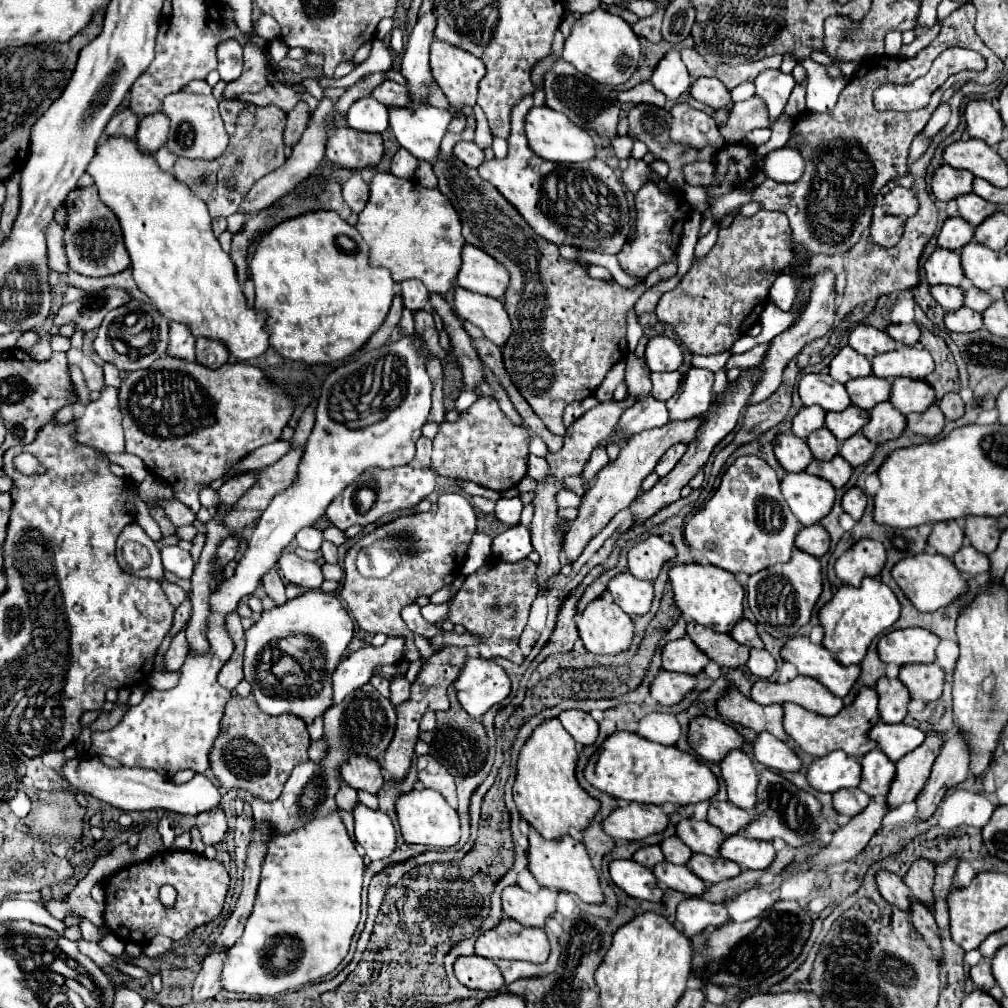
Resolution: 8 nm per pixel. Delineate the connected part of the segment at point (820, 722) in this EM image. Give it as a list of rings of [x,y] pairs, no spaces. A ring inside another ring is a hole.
[[[863,686],[855,696],[853,704],[845,706],[833,718],[823,718],[821,714],[813,714],[797,704],[783,704],[783,728],[795,740],[795,744],[811,754],[811,756],[825,756],[833,750],[845,750],[849,756],[863,756],[873,750],[877,744],[867,738],[867,732],[879,720],[877,712],[877,692],[873,688]]]

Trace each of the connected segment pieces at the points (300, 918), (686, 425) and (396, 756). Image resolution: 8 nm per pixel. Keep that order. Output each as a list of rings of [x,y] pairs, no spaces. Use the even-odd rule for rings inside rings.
[[[337,812],[315,818],[267,846],[261,882],[245,932],[223,964],[223,988],[251,996],[275,996],[331,974],[347,956],[361,914],[363,858]],[[273,956],[297,956],[291,968],[275,968]]]
[[[699,416],[697,420],[683,420],[683,422],[667,422],[661,428],[655,430],[645,430],[637,436],[633,436],[633,440],[627,440],[621,448],[621,454],[617,460],[609,462],[593,480],[593,486],[585,492],[583,502],[579,506],[579,514],[577,518],[571,522],[571,528],[565,536],[565,544],[563,544],[563,552],[565,558],[569,562],[575,562],[577,556],[583,552],[583,548],[587,546],[587,542],[597,536],[607,524],[609,520],[623,508],[627,508],[639,494],[641,490],[641,482],[643,478],[655,470],[659,458],[665,454],[665,450],[677,442],[689,444],[693,440],[693,432],[697,432],[697,424],[701,424],[701,420],[705,420],[705,416]]]
[[[441,648],[439,652],[435,652],[433,656],[429,656],[425,660],[425,664],[421,666],[421,672],[417,674],[417,680],[411,684],[411,696],[409,700],[405,700],[403,704],[397,706],[397,728],[395,728],[395,736],[387,748],[385,760],[381,762],[381,768],[385,772],[385,776],[393,778],[393,780],[401,780],[413,760],[413,748],[417,742],[417,734],[419,734],[419,720],[425,712],[429,710],[447,710],[449,708],[449,700],[447,700],[447,688],[455,682],[465,658],[463,650],[459,648]]]

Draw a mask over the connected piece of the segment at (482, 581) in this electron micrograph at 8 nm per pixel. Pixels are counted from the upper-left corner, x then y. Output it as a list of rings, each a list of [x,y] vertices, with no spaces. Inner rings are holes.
[[[489,558],[485,566],[465,578],[459,592],[451,598],[449,620],[453,624],[469,628],[469,632],[483,636],[485,644],[479,646],[479,654],[483,658],[503,656],[515,664],[523,662],[523,654],[519,650],[519,636],[527,624],[531,602],[537,596],[537,584],[533,584],[535,572],[537,564],[533,564],[529,558],[515,564],[507,564],[499,558]],[[495,606],[499,608],[499,612],[495,612]]]

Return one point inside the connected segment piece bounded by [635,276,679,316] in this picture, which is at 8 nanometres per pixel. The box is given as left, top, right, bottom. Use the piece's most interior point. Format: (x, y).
(647, 302)

